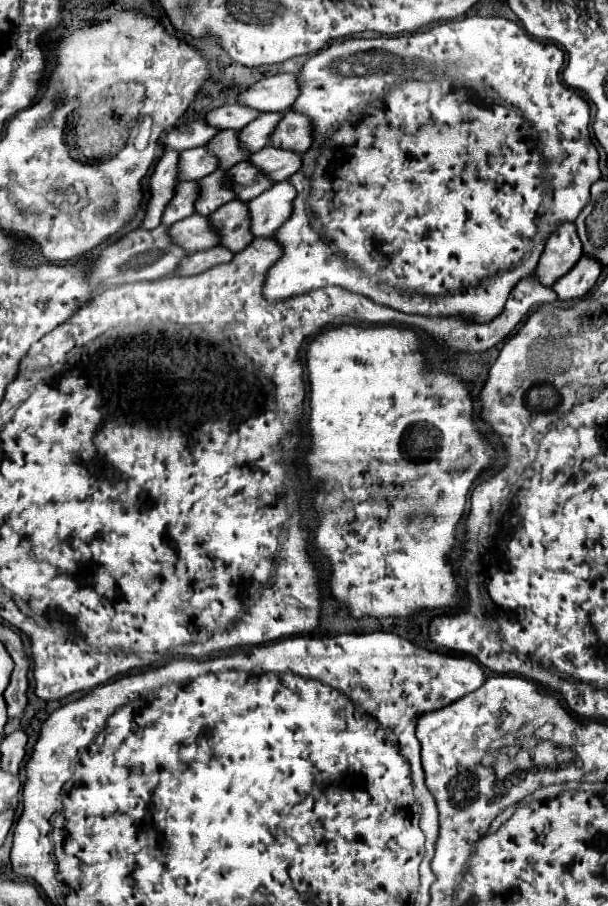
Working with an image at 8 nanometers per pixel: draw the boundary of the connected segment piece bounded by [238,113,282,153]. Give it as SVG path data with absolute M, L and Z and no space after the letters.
M262 113L252 123L248 123L244 129L240 129L238 141L242 143L242 147L246 147L250 153L266 147L270 143L270 135L272 135L274 127L278 125L280 117L282 117L280 113L274 113L274 115Z

